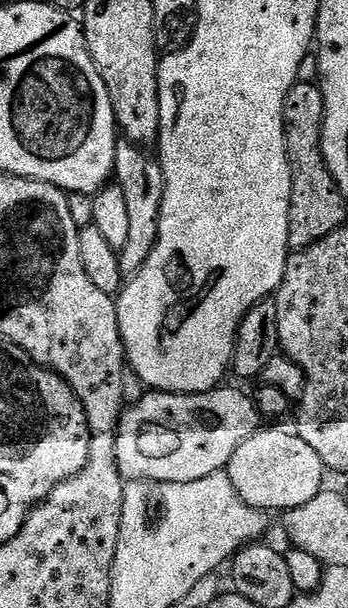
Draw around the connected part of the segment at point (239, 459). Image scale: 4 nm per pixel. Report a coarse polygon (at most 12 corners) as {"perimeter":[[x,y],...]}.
{"perimeter":[[260,428],[227,466],[250,507],[285,512],[323,489],[320,456]]}

